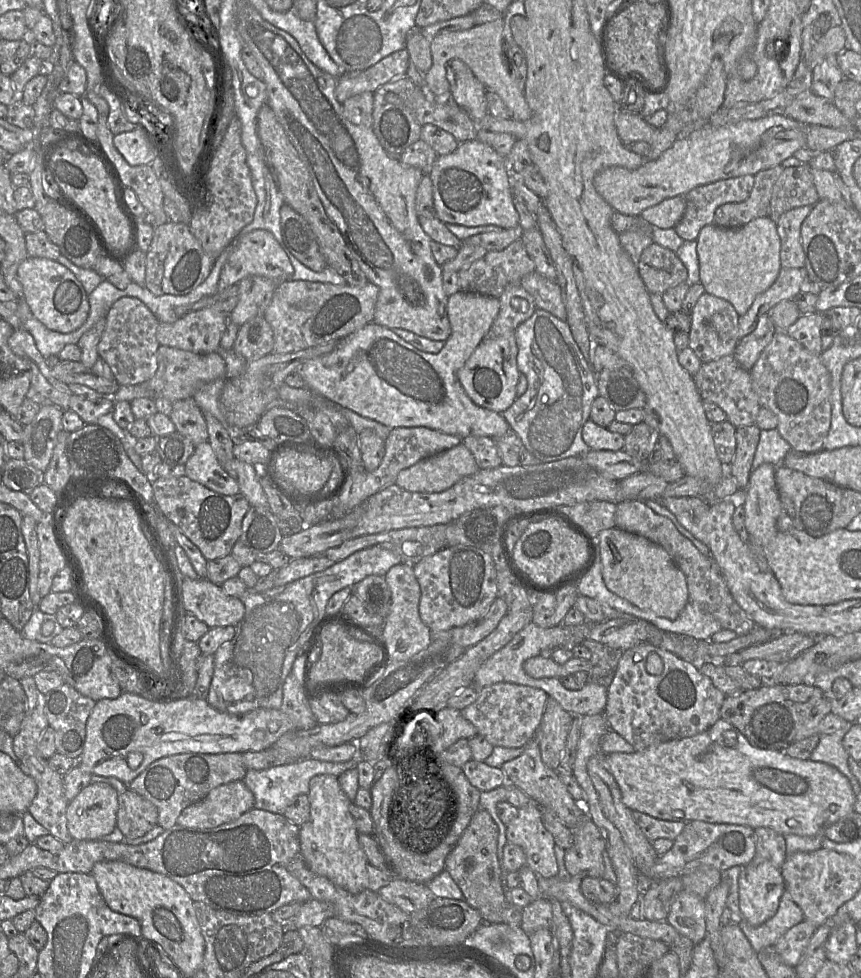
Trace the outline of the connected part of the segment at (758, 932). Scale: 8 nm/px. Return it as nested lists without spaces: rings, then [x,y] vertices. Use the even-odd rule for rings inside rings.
[[[785,885],[785,892],[780,898],[778,910],[772,918],[759,926],[752,926],[744,920],[740,921],[738,925],[754,951],[758,953],[763,948],[773,946],[788,930],[803,920],[803,912],[792,900]]]

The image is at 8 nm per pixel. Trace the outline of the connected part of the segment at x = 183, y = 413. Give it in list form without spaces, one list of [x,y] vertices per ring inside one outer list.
[[[193,398],[173,402],[170,419],[176,431],[191,440],[195,446],[208,441],[206,420]]]

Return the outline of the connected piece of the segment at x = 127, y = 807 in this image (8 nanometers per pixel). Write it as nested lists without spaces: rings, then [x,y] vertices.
[[[130,790],[118,794],[116,826],[125,838],[144,836],[158,825],[158,809],[148,799]]]

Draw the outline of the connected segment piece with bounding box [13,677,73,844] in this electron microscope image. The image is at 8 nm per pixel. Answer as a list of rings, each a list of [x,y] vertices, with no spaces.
[[[25,677],[19,680],[27,698],[26,714],[21,724],[20,730],[13,737],[13,751],[16,755],[16,764],[23,773],[32,777],[37,785],[37,793],[30,806],[28,812],[33,818],[49,831],[49,834],[68,844],[73,839],[68,831],[66,810],[68,803],[63,789],[63,775],[54,771],[44,759],[39,751],[38,744],[43,732],[48,727],[48,721],[44,713],[44,698],[34,681],[33,677]]]

